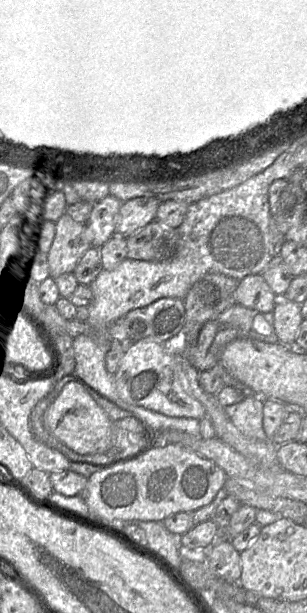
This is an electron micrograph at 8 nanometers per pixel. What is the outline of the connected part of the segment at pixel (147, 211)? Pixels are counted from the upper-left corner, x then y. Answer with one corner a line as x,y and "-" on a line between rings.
137,197
122,203
119,210
115,234
125,238
143,229
153,220
161,201
154,197

